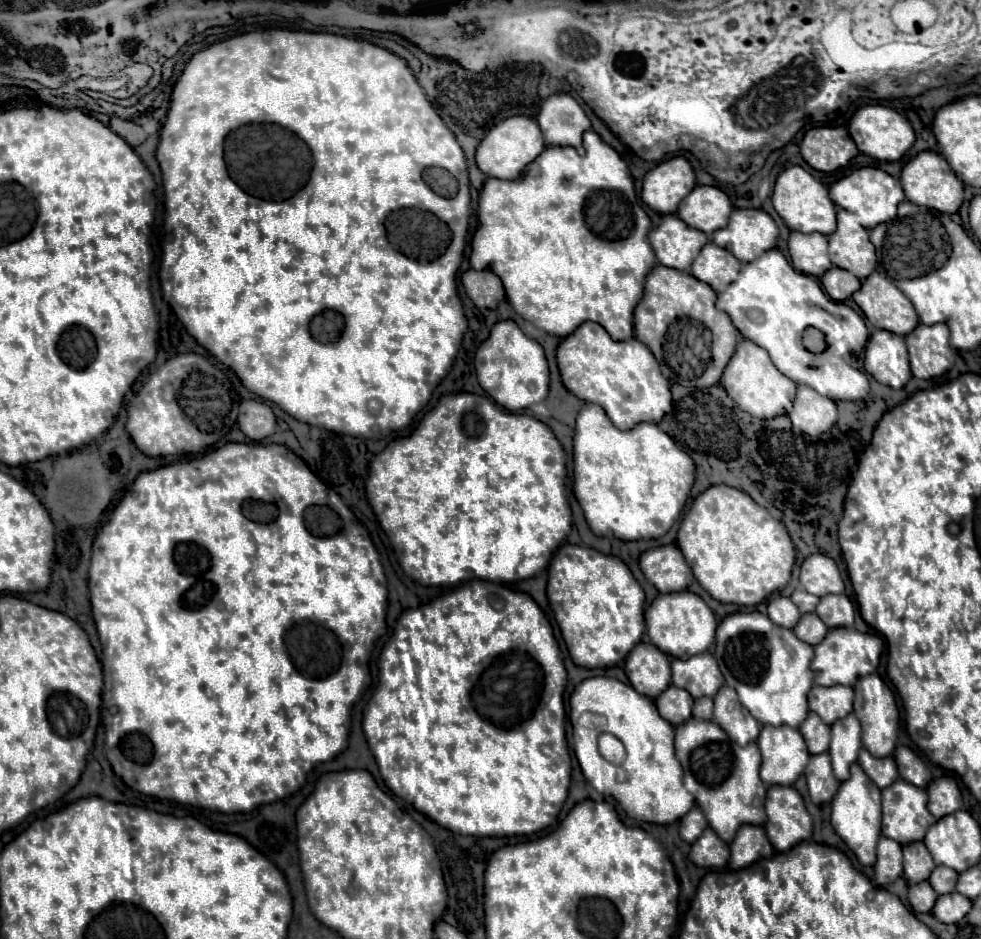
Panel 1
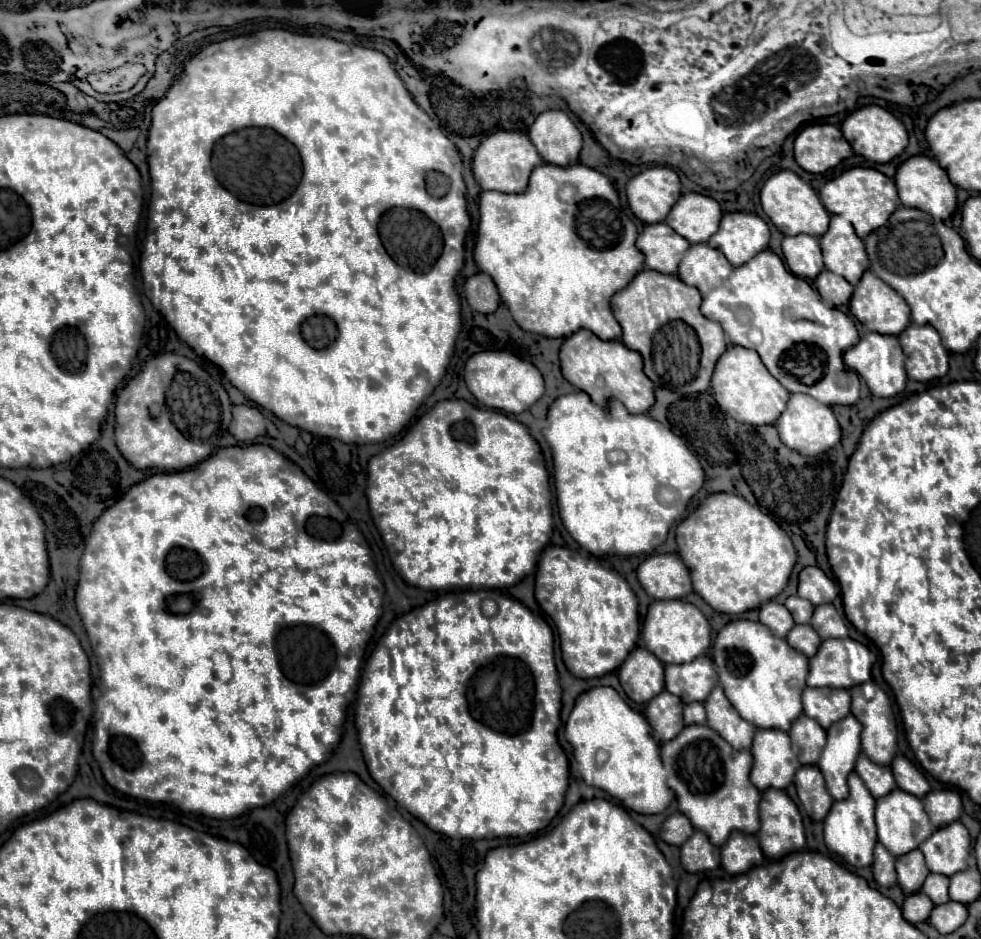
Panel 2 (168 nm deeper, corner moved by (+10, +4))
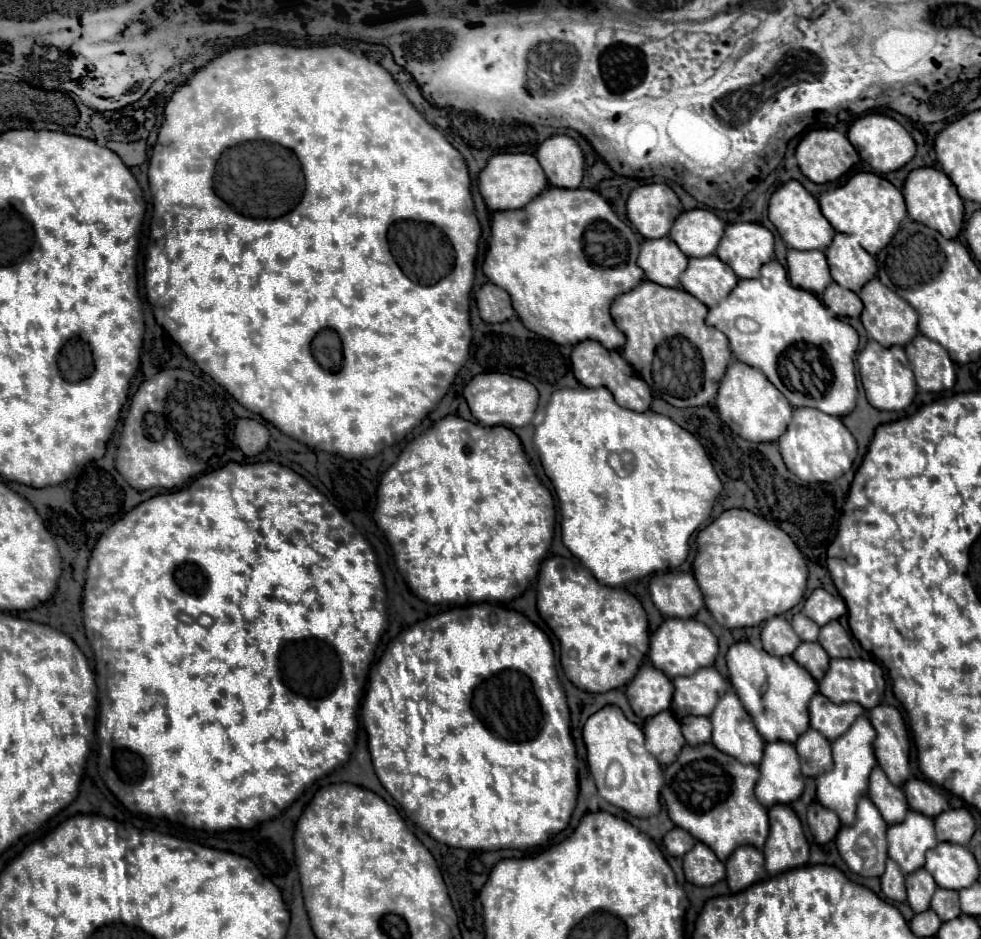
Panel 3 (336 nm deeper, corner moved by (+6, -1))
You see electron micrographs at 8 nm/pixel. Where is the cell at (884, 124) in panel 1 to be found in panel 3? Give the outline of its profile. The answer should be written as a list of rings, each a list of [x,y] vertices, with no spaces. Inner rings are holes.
[[[863,115],[859,117],[847,133],[851,145],[857,149],[859,157],[871,165],[877,173],[889,173],[889,171],[897,171],[903,165],[907,165],[913,155],[915,155],[915,141],[913,137],[907,133],[907,129],[903,125],[899,125],[895,119],[885,117],[885,115]]]

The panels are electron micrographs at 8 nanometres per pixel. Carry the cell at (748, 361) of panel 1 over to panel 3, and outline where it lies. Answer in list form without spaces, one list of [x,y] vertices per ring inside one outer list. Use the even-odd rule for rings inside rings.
[[[733,361],[727,367],[727,373],[717,391],[715,407],[723,423],[727,423],[739,437],[753,443],[775,443],[787,429],[793,413],[793,407],[783,397],[783,393],[759,369],[753,369],[741,361]]]

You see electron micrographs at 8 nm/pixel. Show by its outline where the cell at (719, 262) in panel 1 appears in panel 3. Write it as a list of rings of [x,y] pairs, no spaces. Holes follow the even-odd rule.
[[[717,255],[689,259],[689,265],[681,275],[681,287],[707,307],[713,307],[727,297],[737,281],[739,279],[731,267]]]

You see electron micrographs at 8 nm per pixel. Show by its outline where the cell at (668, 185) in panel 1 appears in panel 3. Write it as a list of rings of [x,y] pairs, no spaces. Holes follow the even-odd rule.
[[[663,183],[637,187],[627,199],[627,219],[645,239],[667,237],[679,213],[675,191]]]

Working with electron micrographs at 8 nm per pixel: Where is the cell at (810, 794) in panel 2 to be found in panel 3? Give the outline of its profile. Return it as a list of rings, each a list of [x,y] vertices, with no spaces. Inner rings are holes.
[[[811,803],[809,813],[807,813],[807,821],[809,821],[809,829],[811,829],[817,845],[825,845],[825,843],[833,841],[839,827],[841,827],[839,817],[833,811],[821,807],[819,803]]]

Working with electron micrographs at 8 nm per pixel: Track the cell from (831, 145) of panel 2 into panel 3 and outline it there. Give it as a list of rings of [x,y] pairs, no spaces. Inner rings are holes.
[[[835,129],[807,133],[795,151],[801,173],[813,183],[829,183],[847,173],[859,155],[849,139]]]

